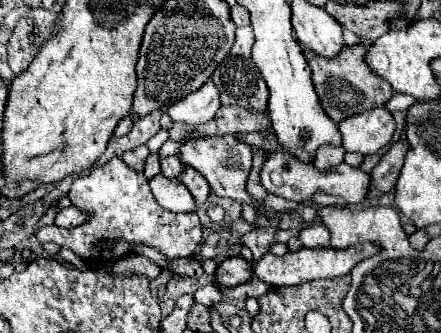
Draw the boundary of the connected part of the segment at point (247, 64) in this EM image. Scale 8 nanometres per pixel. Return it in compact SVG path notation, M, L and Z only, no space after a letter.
M229 55L213 71L211 79L221 91L223 105L239 105L259 113L267 111L269 89L251 59Z

